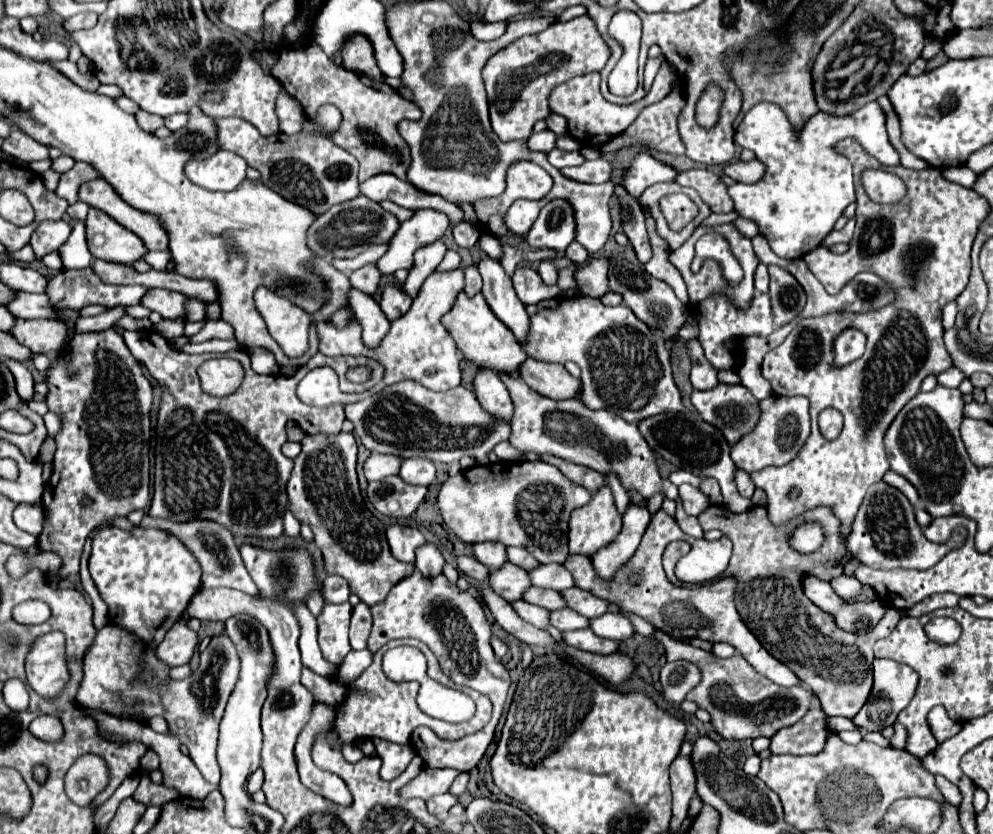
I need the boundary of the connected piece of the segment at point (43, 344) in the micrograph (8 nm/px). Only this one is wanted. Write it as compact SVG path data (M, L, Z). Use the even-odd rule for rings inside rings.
M18 318L12 332L20 344L30 348L34 354L56 352L62 354L70 342L70 332L64 322L56 320L22 320Z

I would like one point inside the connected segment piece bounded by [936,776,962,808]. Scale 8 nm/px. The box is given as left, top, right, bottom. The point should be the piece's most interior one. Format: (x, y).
(952, 795)

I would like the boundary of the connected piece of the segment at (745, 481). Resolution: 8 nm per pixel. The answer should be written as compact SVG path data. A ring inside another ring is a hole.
M736 470L734 474L734 482L736 482L736 488L738 492L744 496L744 498L752 498L754 494L754 482L750 480L750 474L748 472L742 472L742 470Z

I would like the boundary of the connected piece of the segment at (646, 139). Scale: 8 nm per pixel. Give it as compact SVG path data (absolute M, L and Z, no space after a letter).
M670 92L670 96L666 96L664 100L644 108L640 112L640 116L636 118L636 122L624 130L624 134L620 134L618 138L612 138L610 142L606 142L602 146L602 152L614 152L614 150L622 150L622 148L632 148L632 146L646 146L648 150L660 150L660 152L670 152L670 154L684 154L684 144L678 136L678 126L676 126L676 118L680 114L680 110L684 108L684 96L682 92Z

